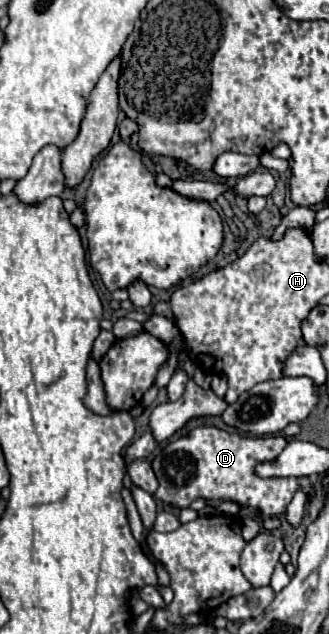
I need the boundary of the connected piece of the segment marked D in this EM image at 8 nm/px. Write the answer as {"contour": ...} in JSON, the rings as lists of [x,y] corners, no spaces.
{"contour":[[[198,426],[190,434],[168,442],[152,460],[154,474],[158,478],[158,490],[154,492],[164,504],[186,508],[196,498],[204,500],[230,500],[240,506],[252,506],[262,510],[264,516],[282,518],[288,502],[298,488],[310,490],[308,478],[260,478],[254,468],[266,460],[278,458],[286,448],[284,436],[252,438],[238,432],[226,432],[216,426]]]}

